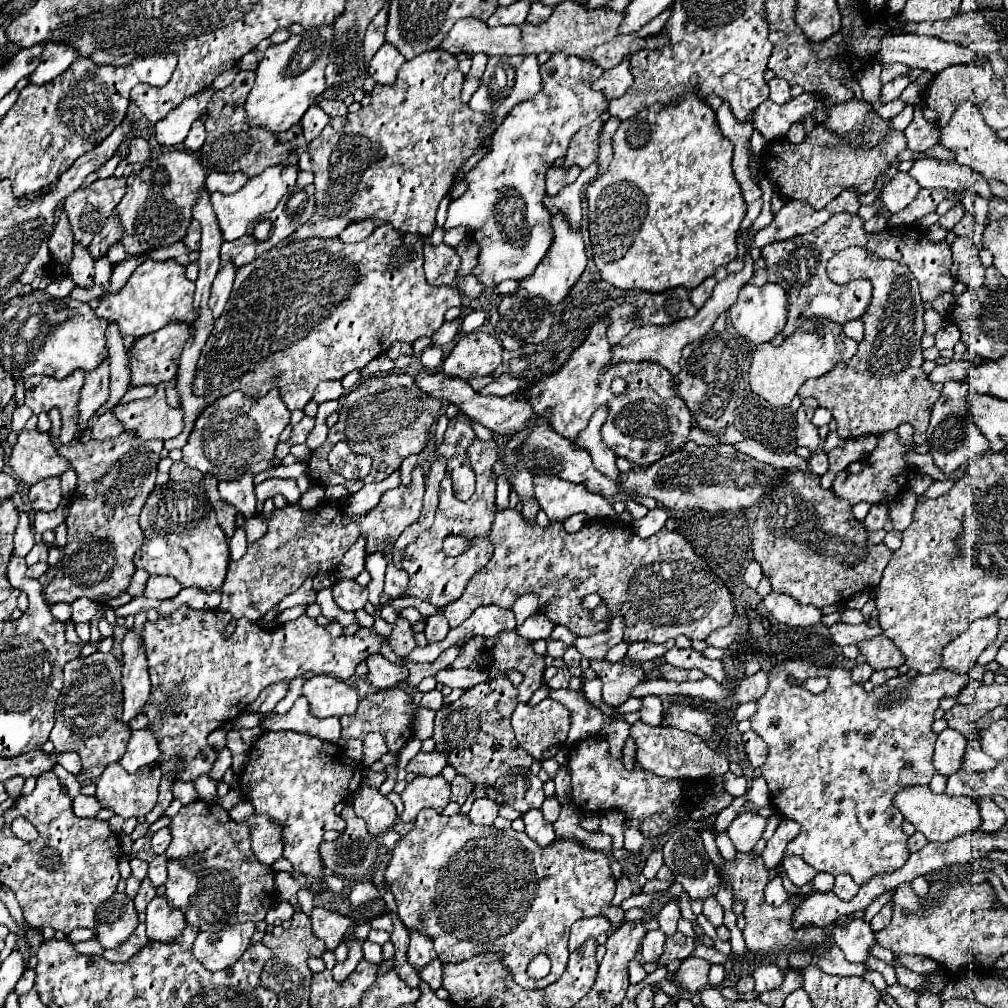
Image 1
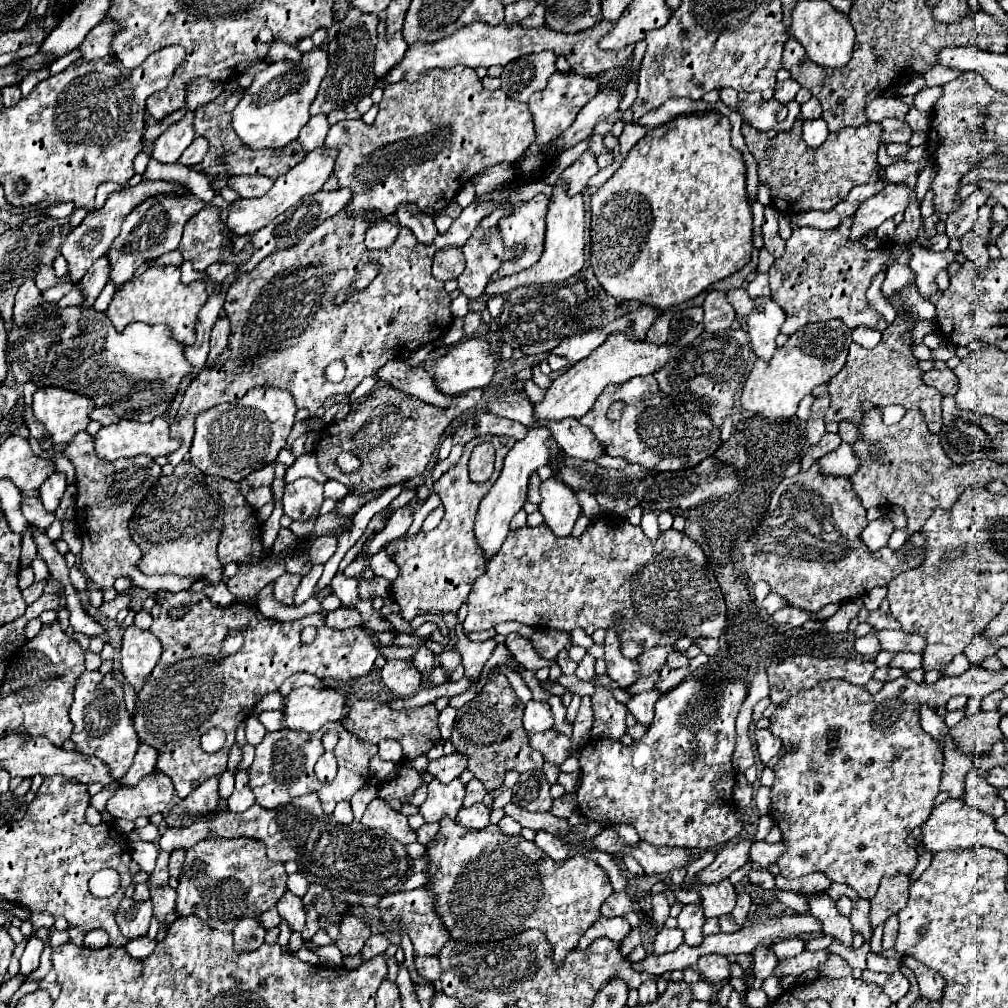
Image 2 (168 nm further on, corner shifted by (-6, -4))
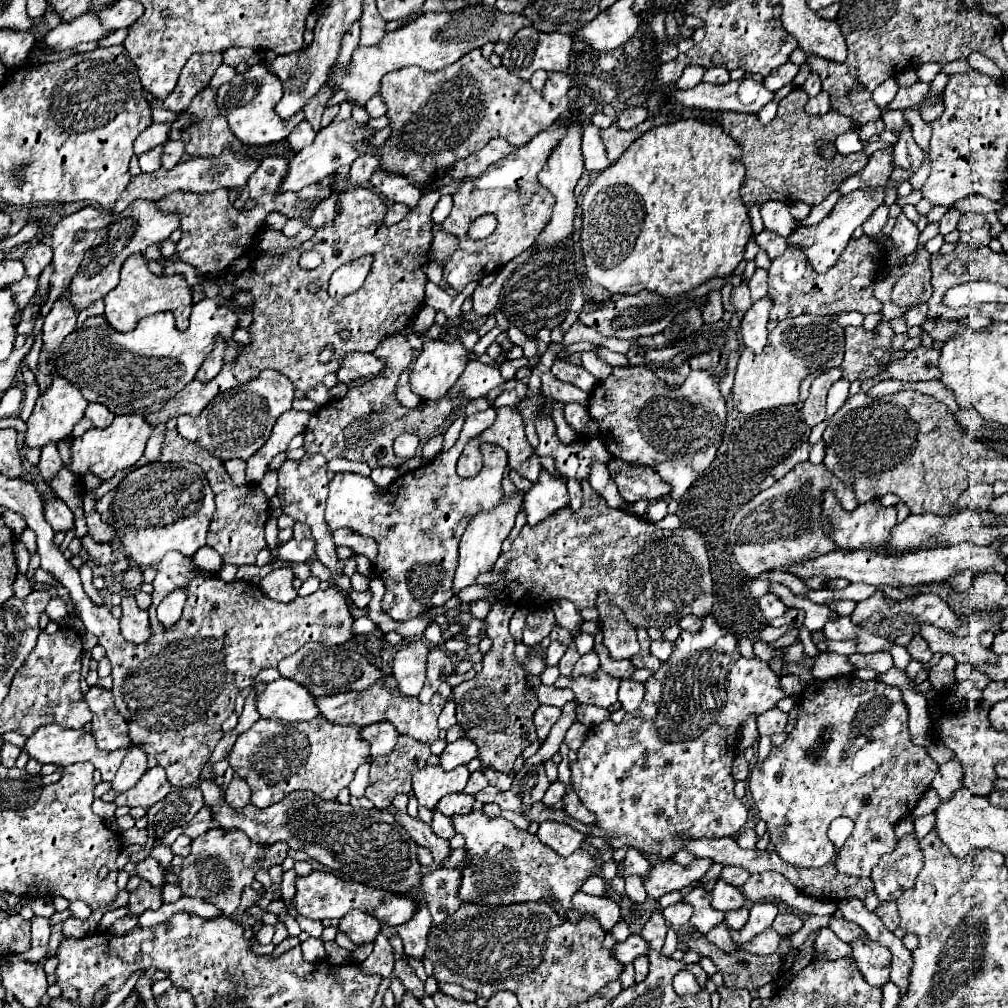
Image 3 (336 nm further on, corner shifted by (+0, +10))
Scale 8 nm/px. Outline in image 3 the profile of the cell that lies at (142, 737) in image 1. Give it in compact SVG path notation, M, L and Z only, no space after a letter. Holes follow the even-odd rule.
M131 744L121 768L117 770L117 774L113 778L113 790L127 792L141 780L141 776L145 772L147 772L147 754L139 746Z

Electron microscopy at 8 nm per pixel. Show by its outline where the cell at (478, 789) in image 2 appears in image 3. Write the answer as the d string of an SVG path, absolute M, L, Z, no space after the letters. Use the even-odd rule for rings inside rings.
M477 770L475 774L471 774L471 778L469 778L469 782L467 782L467 786L465 786L465 794L477 794L479 790L488 786L488 780L481 770Z

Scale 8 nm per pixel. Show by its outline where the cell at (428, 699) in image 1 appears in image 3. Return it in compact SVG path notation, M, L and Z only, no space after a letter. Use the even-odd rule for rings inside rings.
M447 702L443 712L441 712L441 716L439 716L439 728L441 730L449 730L455 724L457 724L457 720L455 720L455 704Z

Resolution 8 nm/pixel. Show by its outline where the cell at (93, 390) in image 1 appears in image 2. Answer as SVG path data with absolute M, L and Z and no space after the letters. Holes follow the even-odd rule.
M99 406L99 408L95 408L95 410L89 414L89 418L91 418L91 420L101 422L103 426L113 424L113 422L117 422L117 420L119 420L119 416L113 412L113 408L111 408L111 406Z

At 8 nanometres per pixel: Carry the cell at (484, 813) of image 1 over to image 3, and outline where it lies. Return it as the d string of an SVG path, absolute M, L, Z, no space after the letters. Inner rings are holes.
M447 794L447 796L443 796L443 798L437 802L435 810L439 810L439 812L445 814L445 816L467 814L467 812L471 812L473 802L475 802L475 798L469 796L469 794Z

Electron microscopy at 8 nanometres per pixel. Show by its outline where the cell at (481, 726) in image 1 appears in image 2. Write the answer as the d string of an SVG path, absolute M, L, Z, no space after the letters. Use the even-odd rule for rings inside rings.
M503 674L495 676L471 702L457 710L451 742L459 754L467 756L467 768L485 784L487 790L499 788L509 770L527 772L541 770L543 766L543 756L535 752L525 738L525 728L521 726L523 710L525 704L517 698Z

